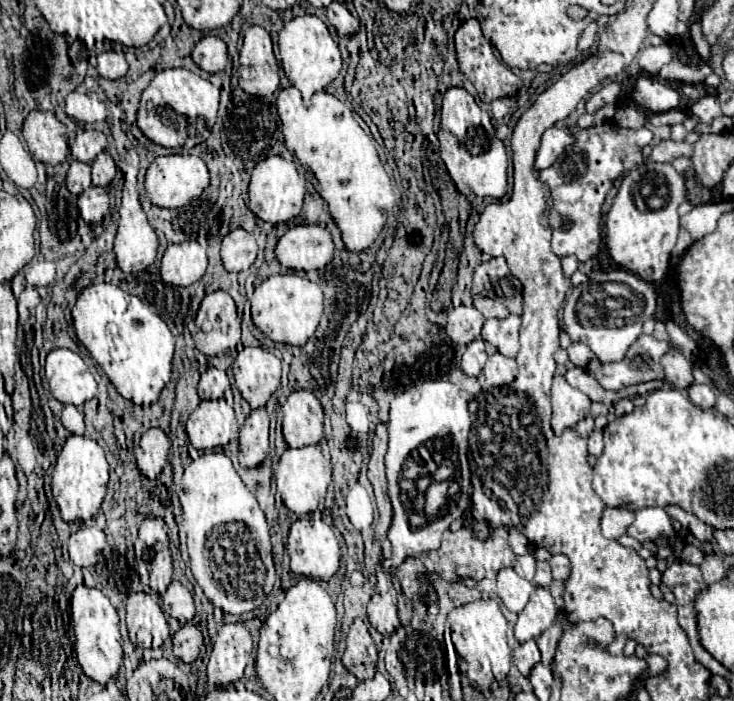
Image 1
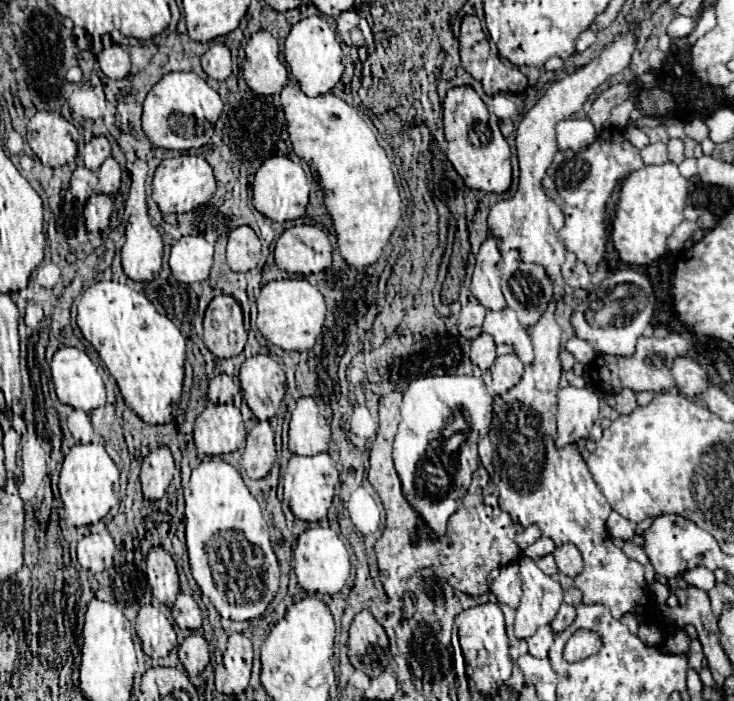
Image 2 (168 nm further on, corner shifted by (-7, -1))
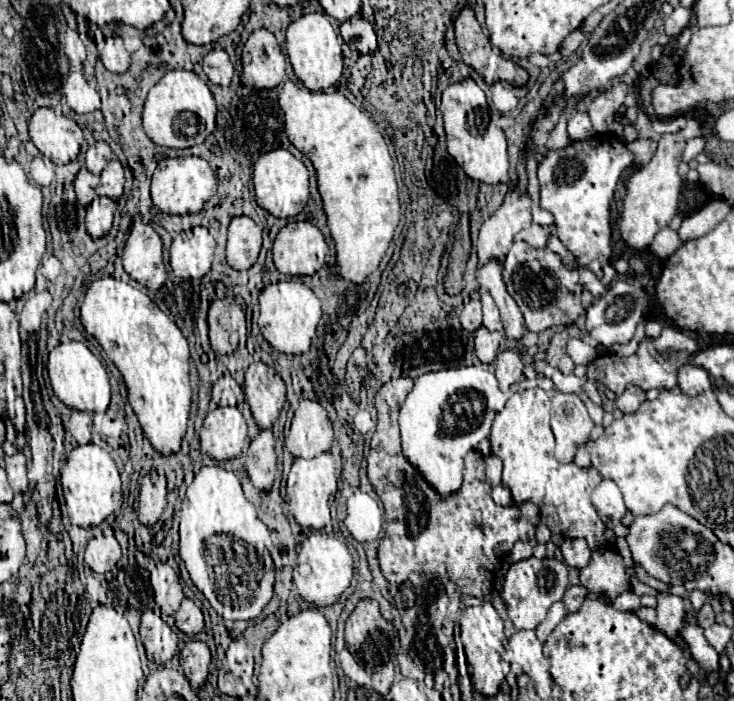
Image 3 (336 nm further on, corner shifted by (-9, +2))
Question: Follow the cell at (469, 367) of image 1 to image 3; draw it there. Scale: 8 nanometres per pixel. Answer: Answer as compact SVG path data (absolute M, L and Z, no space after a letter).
M480 327L476 331L476 355L482 363L492 363L494 357L498 355L498 343L500 335L488 331L486 327Z

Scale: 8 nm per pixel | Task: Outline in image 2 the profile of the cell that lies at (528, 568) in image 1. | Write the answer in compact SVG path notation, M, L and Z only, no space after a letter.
M522 556L520 578L522 578L522 602L516 610L514 634L516 638L530 638L540 626L546 626L558 614L562 604L562 588L556 580L546 576L532 558Z

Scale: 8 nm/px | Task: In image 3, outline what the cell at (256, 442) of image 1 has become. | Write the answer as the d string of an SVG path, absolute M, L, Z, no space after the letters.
M260 431L248 449L246 471L258 491L270 491L276 479L276 451L272 431Z

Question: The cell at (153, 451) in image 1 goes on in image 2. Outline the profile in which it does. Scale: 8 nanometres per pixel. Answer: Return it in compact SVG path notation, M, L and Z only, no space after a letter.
M160 446L152 450L144 460L142 460L142 472L140 472L140 482L142 482L142 492L148 500L158 500L166 494L166 488L172 480L174 474L174 458L168 446Z

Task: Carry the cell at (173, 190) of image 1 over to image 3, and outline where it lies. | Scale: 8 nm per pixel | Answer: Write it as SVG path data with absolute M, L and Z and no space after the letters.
M176 157L162 159L152 175L152 201L168 215L188 215L200 213L204 203L216 193L216 175L208 161L200 157Z

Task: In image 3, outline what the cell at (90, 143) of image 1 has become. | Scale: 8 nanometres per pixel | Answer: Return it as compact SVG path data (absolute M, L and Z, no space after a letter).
M96 141L88 151L86 151L86 167L90 173L100 175L106 163L114 158L114 153L104 141Z

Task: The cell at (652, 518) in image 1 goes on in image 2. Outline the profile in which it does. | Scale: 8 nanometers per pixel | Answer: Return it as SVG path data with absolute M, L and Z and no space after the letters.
M612 512L610 514L610 518L606 522L606 528L608 528L610 536L614 536L614 538L630 540L632 536L636 536L636 524L632 520L622 518L618 512Z

